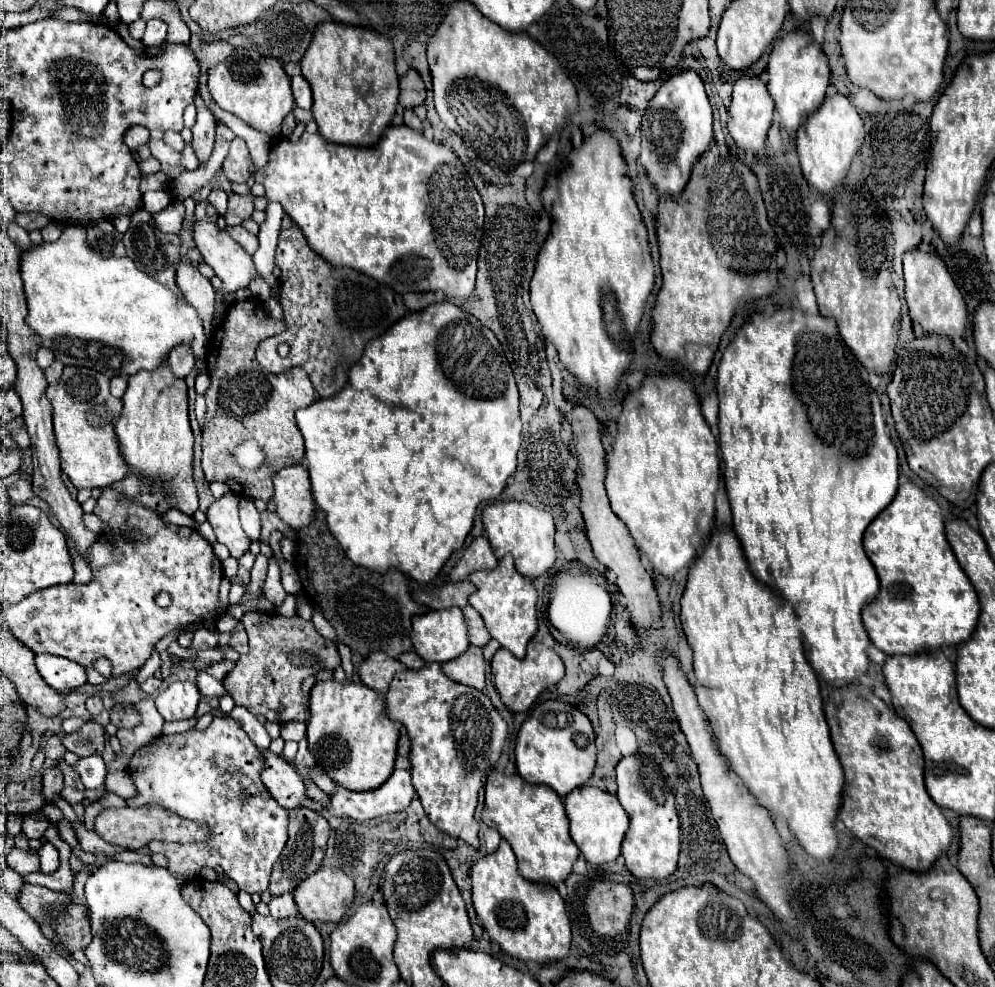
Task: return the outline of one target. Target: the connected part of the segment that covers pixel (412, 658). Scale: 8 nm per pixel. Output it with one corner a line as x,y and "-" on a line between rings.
407,652
407,654
399,654
399,662
403,662
407,668
421,668
425,666
425,662
415,654
415,652

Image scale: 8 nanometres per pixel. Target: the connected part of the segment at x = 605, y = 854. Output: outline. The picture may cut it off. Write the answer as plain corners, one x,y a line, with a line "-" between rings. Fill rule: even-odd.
581,786
567,794
563,802
571,822
571,838
577,844
579,852
585,856
585,860
591,864
605,864
617,860
621,854
621,840
629,826
629,816
619,804
617,796
595,786

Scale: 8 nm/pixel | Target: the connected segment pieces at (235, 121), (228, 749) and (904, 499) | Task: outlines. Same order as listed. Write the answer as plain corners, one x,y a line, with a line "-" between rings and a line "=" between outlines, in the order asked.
211,104
209,108
211,108
211,112
215,114
215,118
219,122
229,126
235,132
235,136
239,136
239,138
243,138
247,142
249,152
251,152
251,160
255,164
255,170
265,168
267,156
269,156
269,142
271,142
271,138
267,134
261,134
259,130
255,132
255,128
247,126
247,122
243,122
241,118
235,118
235,114
227,114
217,104
=
229,716
213,718
213,722
205,730
191,728
181,734
161,734
153,744
141,746
131,762
129,776
137,788
137,794
127,800
127,806
145,806
145,804
161,804
187,820
195,820
211,826
213,836
203,844
167,844
167,842
149,842
147,848
151,852
161,852
167,856
167,870
177,876
197,874
201,868
221,866
223,872
237,882
237,886
247,892
265,892
269,886
271,868
281,856
287,842
287,810
279,806
267,788
263,786
259,774
263,768
261,752
247,738
245,730
=
905,482
899,486
893,502
867,526
863,546
875,570
879,570
879,594
869,604
865,604
861,618
871,642
879,650
891,656
927,652
941,646
959,646
973,634
979,618
977,592
945,538
945,522
939,504
917,484

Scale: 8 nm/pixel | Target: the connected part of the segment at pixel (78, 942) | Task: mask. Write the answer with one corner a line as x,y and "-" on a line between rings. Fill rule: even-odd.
25,882
17,900
23,906
23,910
27,914
31,914
31,918
35,918
37,924
51,926
57,932
61,946
69,954
73,954
75,950
85,950
91,944
91,924
89,924
87,906
77,904
69,894
65,894
65,892
53,892
53,890
45,888
45,886
37,886
37,884
27,884

